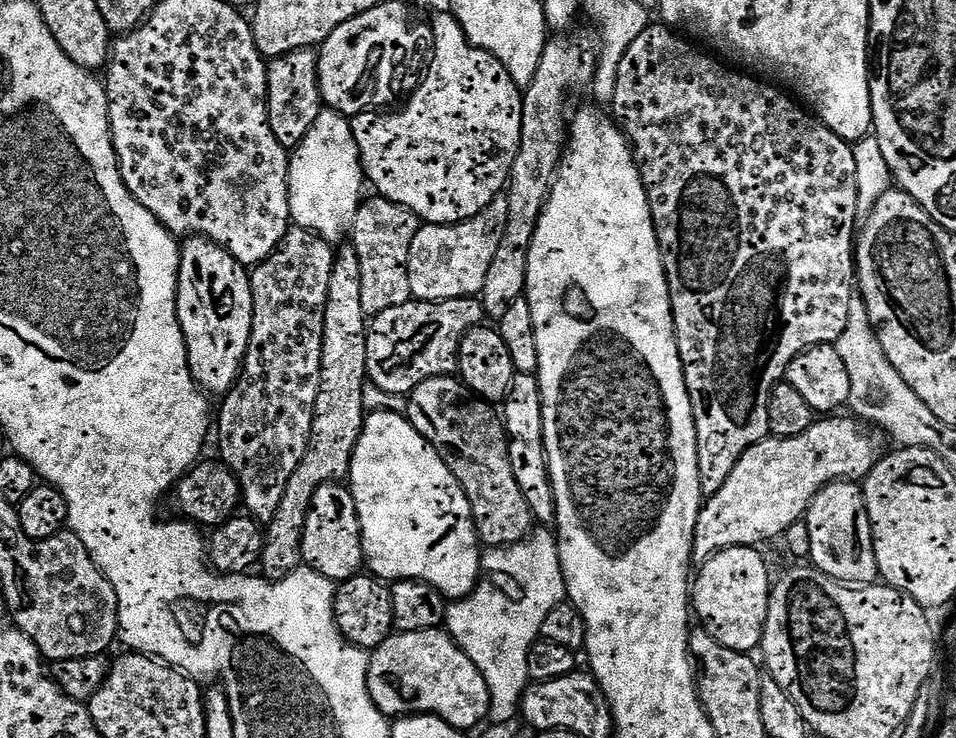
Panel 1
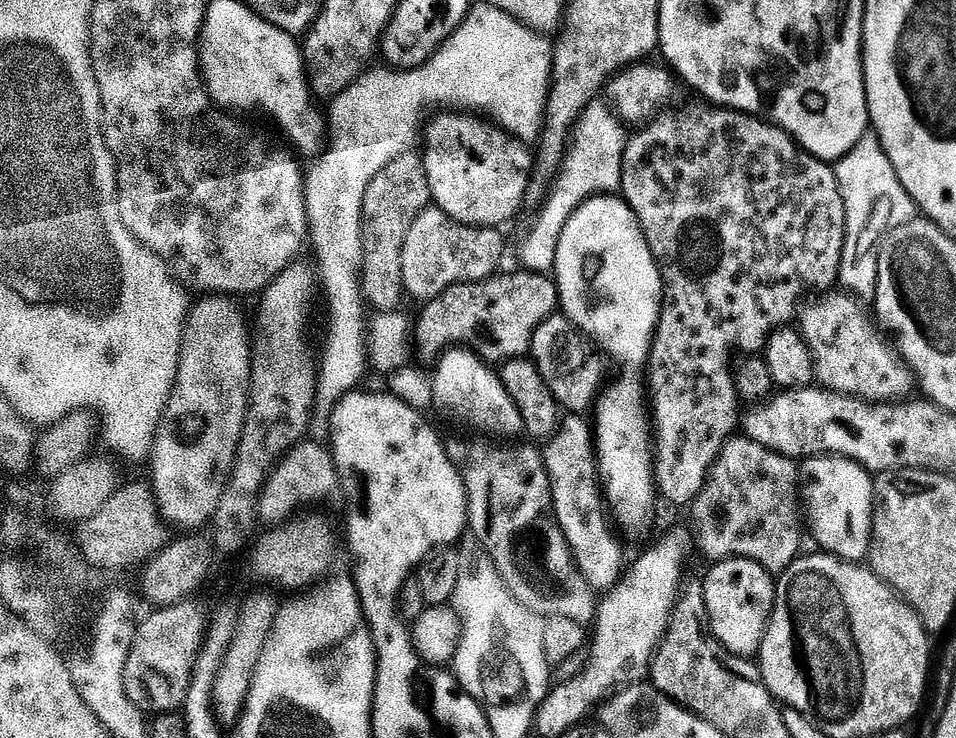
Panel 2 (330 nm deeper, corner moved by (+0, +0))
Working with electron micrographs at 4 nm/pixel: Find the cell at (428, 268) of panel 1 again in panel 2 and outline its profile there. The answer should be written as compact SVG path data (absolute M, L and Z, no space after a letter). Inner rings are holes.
M429 206L412 220L402 246L402 282L409 297L427 302L456 284L487 280L497 271L500 235L494 228L472 228L451 220L441 208Z

